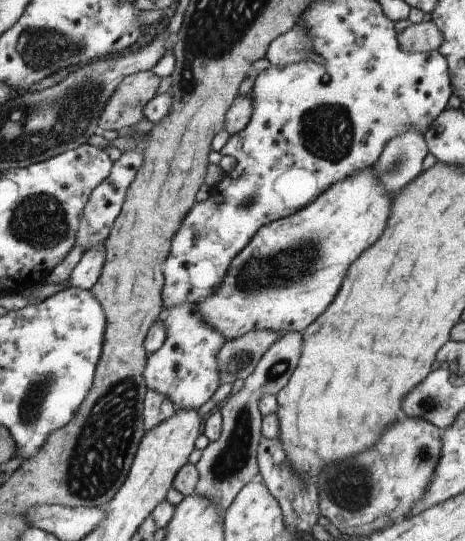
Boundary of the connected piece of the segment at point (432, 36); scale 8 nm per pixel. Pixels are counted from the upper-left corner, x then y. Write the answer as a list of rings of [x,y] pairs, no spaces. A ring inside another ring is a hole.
[[[432,20],[408,25],[398,33],[398,41],[400,49],[408,53],[432,52],[443,42],[441,30]]]

